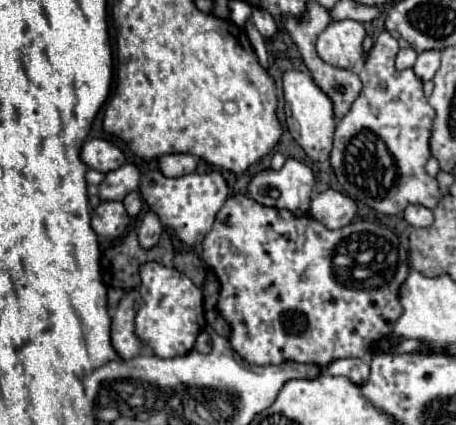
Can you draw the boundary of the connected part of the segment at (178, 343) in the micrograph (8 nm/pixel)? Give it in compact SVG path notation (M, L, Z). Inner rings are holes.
M158 263L142 265L140 277L142 277L140 281L142 303L136 313L134 333L160 359L190 353L196 343L196 337L206 325L202 291L184 273Z

